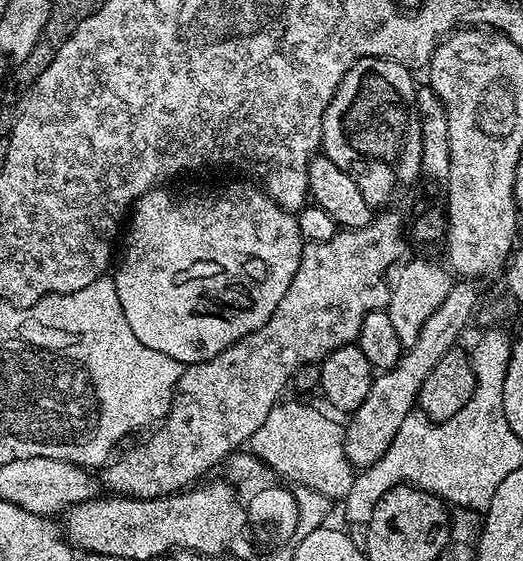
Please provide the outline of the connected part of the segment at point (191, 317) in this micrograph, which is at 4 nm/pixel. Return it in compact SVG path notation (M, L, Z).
M233 183L222 191L211 192L210 195L172 195L171 192L165 191L169 189L154 189L148 191L146 195L139 196L133 204L127 219L127 230L123 235L125 248L122 251L120 248L119 258L116 260L111 278L115 285L115 293L119 293L119 305L123 305L123 317L127 317L127 325L131 325L131 333L135 333L135 337L139 337L139 341L143 341L147 349L167 353L167 357L183 365L214 359L219 353L226 351L232 343L239 342L243 335L255 333L263 325L267 325L271 313L275 313L275 305L283 301L283 293L291 289L291 281L299 269L301 254L306 245L299 233L297 216L292 211L284 211L260 187L245 183Z

